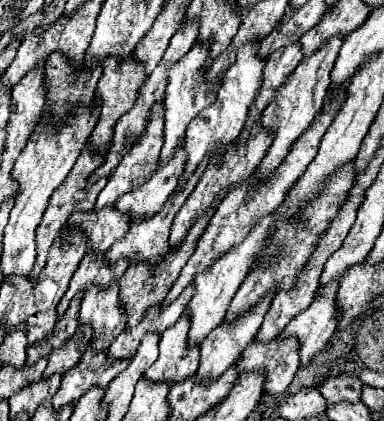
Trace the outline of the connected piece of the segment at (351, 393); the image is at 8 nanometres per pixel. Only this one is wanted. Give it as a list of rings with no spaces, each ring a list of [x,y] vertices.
[[[340,374],[340,376],[334,376],[334,378],[324,380],[318,386],[318,390],[326,398],[328,404],[342,402],[342,400],[358,402],[360,400],[360,394],[362,394],[362,382],[358,380],[358,376]]]

